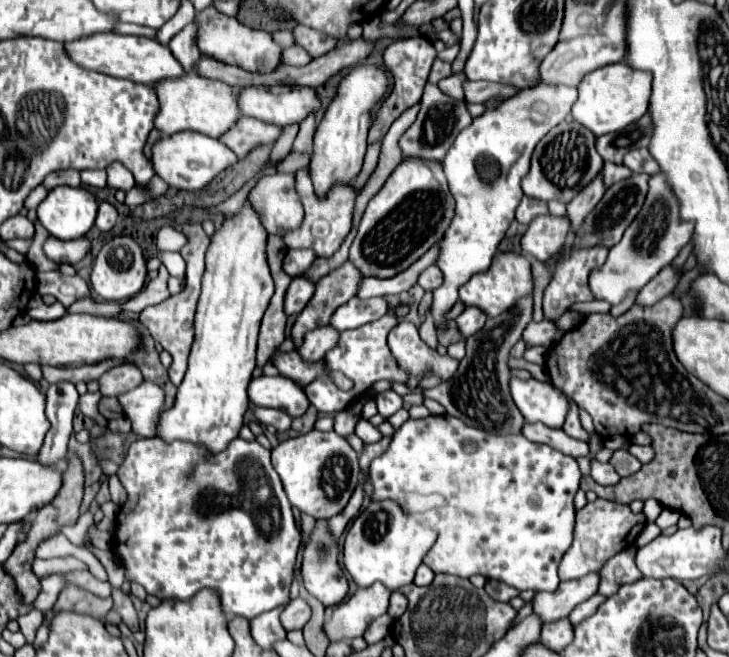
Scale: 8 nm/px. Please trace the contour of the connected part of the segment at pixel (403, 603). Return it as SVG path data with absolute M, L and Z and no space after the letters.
M394 591L392 593L392 597L390 597L390 607L388 607L388 615L392 617L392 619L396 619L396 617L400 617L400 613L404 613L404 609L408 607L408 599L404 597L404 595L400 595L398 591Z

